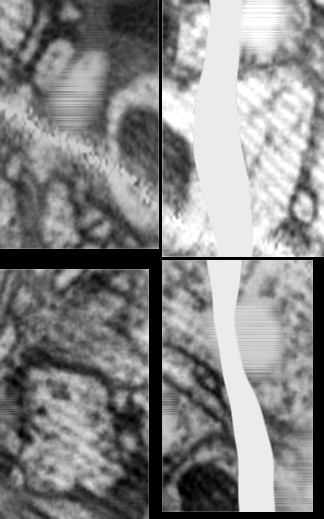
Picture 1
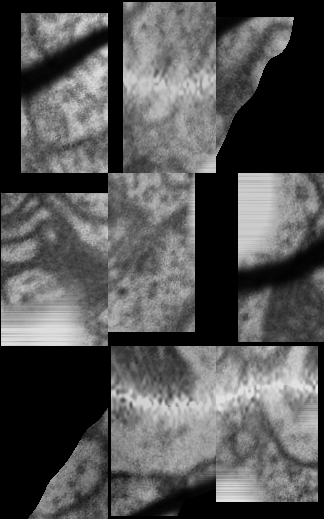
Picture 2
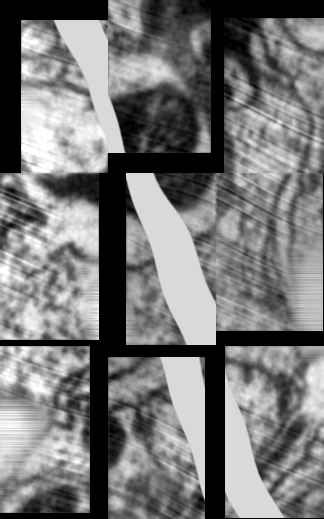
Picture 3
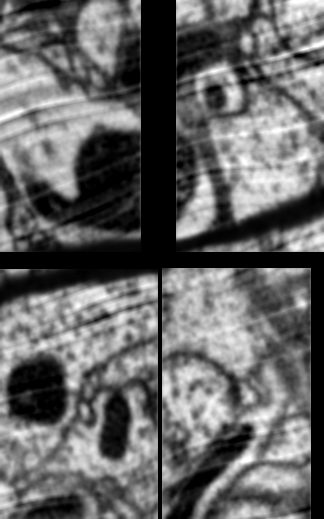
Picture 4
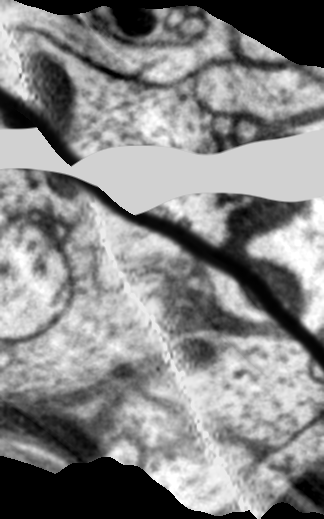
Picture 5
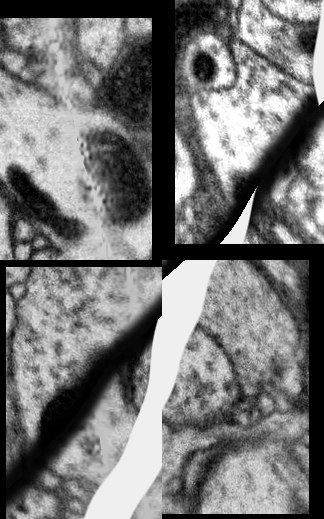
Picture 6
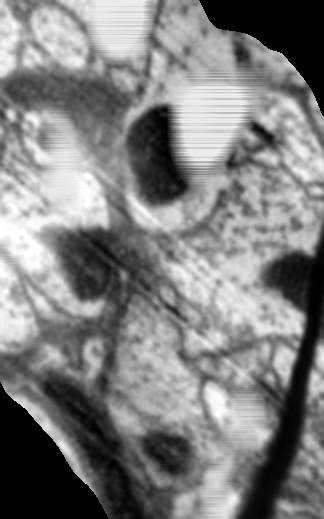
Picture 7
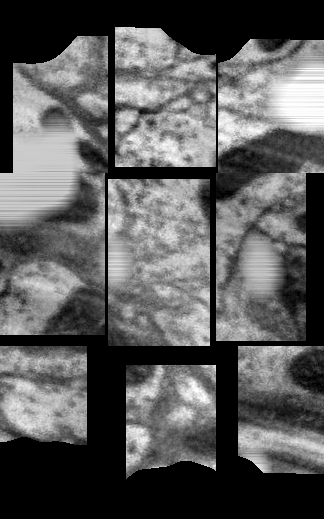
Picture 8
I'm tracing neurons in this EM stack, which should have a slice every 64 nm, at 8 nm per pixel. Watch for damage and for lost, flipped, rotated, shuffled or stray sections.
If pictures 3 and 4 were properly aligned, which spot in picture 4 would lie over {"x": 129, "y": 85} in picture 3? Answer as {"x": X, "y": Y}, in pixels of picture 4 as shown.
{"x": 109, "y": 128}

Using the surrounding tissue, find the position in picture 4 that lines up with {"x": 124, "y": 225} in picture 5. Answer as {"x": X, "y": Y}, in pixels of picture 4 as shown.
{"x": 116, "y": 305}

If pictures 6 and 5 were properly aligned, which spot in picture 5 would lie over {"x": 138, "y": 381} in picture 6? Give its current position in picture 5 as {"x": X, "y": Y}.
{"x": 40, "y": 237}

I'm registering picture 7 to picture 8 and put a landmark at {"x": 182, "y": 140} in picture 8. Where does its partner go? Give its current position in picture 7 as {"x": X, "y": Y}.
{"x": 284, "y": 214}

